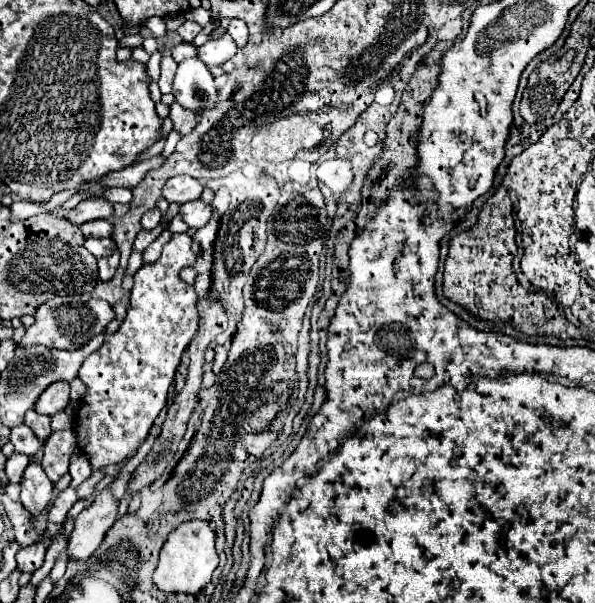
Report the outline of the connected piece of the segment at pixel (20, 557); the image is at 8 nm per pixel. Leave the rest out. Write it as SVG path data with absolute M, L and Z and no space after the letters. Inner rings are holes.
M49 524L47 526L47 532L43 534L43 538L33 544L33 546L27 546L27 548L21 548L19 554L17 554L17 568L21 572L35 572L41 564L43 564L43 556L45 556L45 550L47 550L47 544L51 542L51 538L61 530L59 524Z

